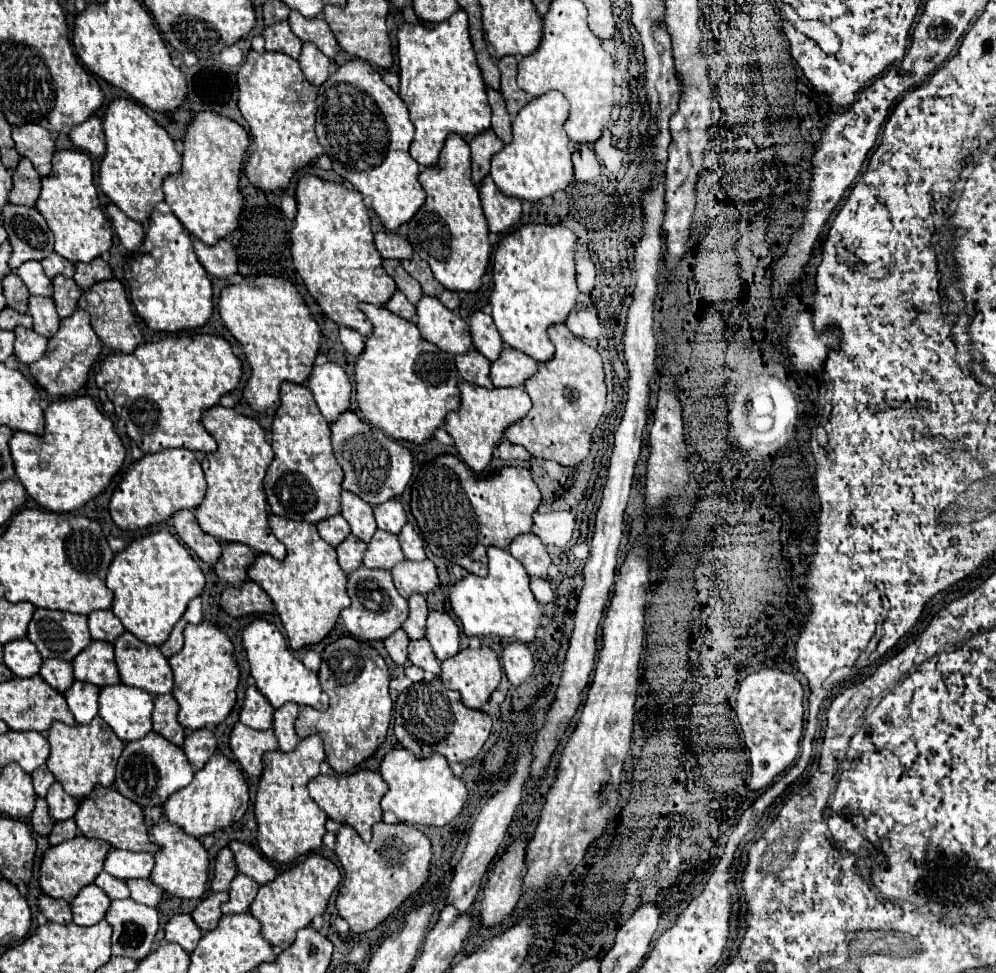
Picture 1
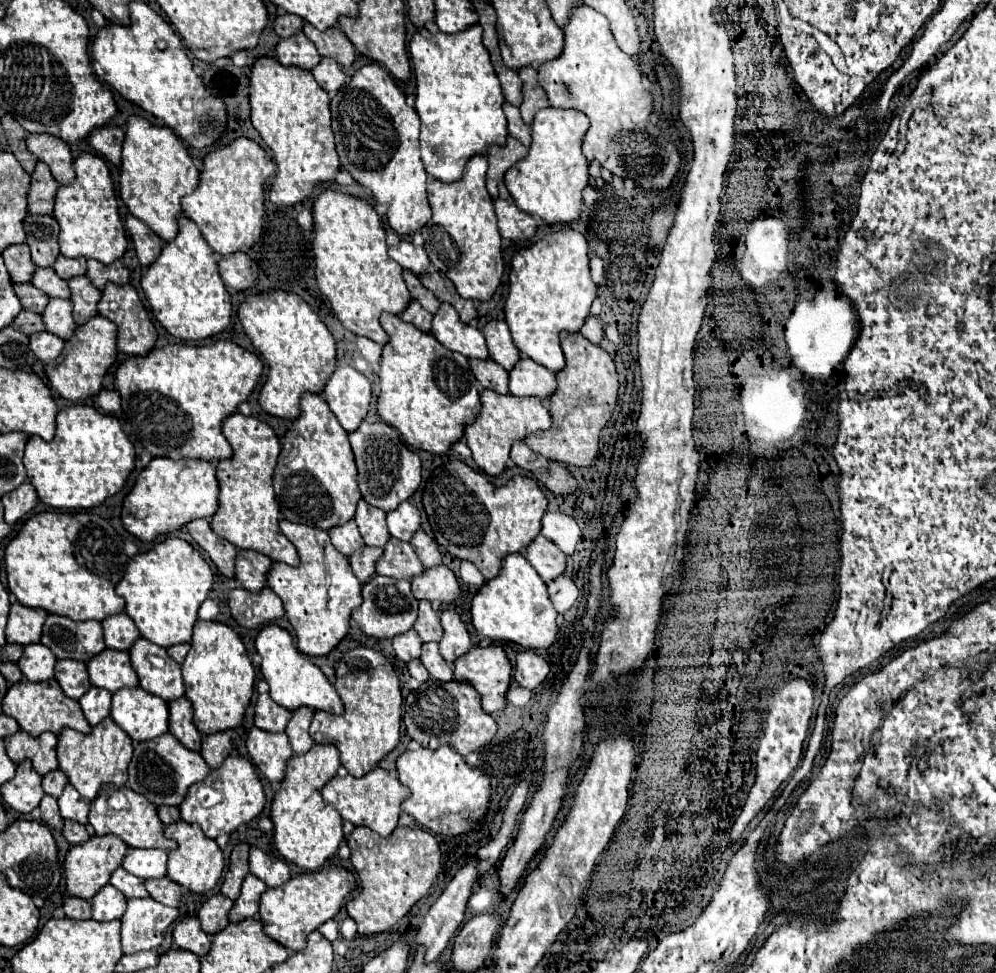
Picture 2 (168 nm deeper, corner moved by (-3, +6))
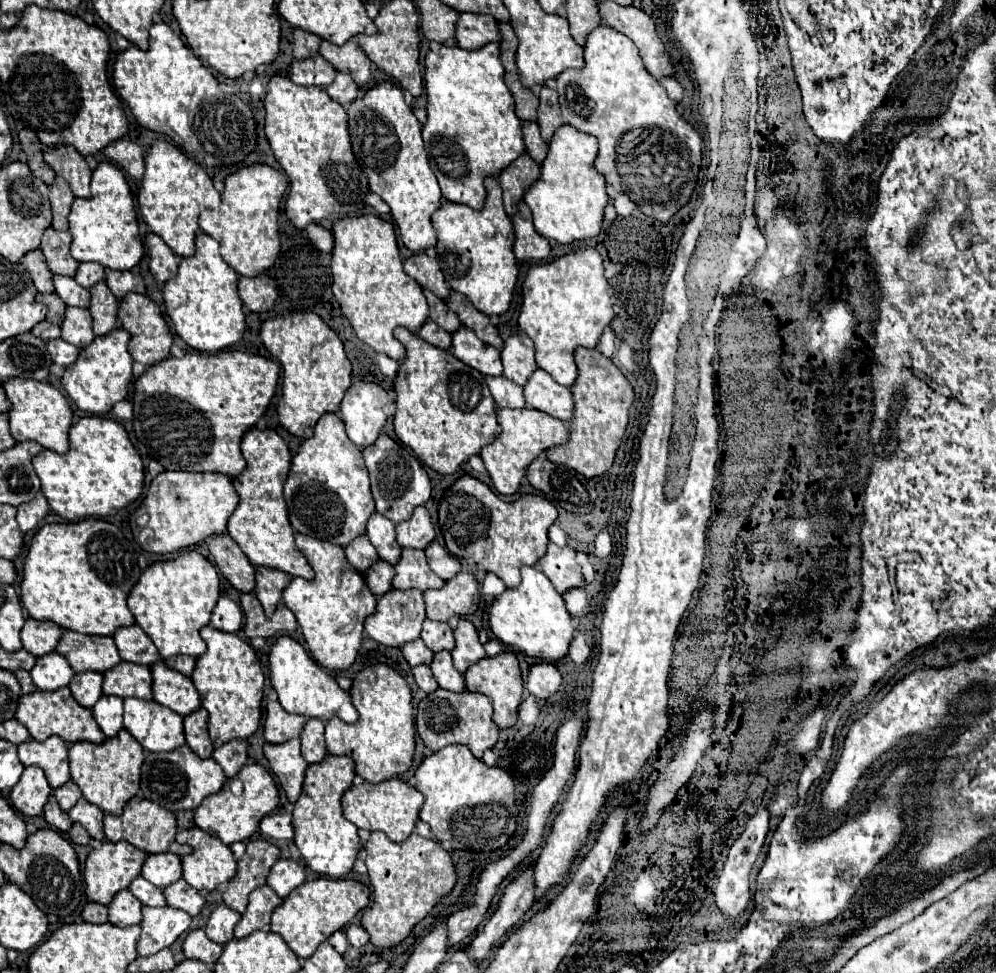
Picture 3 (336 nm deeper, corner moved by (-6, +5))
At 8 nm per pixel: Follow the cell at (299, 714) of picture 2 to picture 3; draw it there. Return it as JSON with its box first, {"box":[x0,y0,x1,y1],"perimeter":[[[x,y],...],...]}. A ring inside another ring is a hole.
{"box":[302,718,326,764],"perimeter":[[[310,718],[302,730],[302,756],[308,764],[318,764],[326,758],[326,742],[324,742],[324,722],[318,718]]]}

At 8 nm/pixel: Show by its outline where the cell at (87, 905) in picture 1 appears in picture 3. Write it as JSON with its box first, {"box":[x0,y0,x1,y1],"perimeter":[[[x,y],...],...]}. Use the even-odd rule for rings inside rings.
{"box":[108,890,142,928],"perimeter":[[[130,890],[118,892],[114,902],[108,906],[108,920],[118,928],[140,924],[142,922],[142,902]]]}

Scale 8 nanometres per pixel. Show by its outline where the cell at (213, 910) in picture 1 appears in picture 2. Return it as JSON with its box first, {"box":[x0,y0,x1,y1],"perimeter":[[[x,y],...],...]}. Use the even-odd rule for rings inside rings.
{"box":[197,893,233,935],"perimeter":[[[221,893],[209,897],[209,899],[201,905],[197,917],[199,917],[201,927],[203,927],[203,931],[205,931],[207,935],[213,935],[213,933],[217,933],[219,929],[227,927],[227,923],[229,923],[227,913],[229,913],[231,905],[233,905],[233,901],[227,899],[225,895],[221,895]]]}

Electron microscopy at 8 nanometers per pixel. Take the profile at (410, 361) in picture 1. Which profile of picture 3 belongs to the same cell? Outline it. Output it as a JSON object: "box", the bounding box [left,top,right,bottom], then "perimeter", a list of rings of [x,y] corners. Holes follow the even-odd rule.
{"box":[394,328,500,474],"perimeter":[[[398,328],[394,336],[404,344],[406,358],[394,380],[396,416],[394,432],[402,444],[414,450],[416,458],[438,474],[454,474],[470,456],[494,442],[500,434],[496,404],[478,370],[466,366],[450,352],[438,350],[416,334]]]}

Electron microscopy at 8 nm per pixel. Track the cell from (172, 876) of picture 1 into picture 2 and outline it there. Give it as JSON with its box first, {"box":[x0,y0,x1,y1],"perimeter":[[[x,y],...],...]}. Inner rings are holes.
{"box":[165,821,223,893],"perimeter":[[[175,821],[165,827],[165,837],[177,841],[177,849],[169,851],[169,861],[167,861],[167,877],[181,887],[193,891],[193,893],[207,893],[211,891],[221,875],[223,875],[223,853],[217,847],[217,843],[209,837],[203,837],[203,831],[195,823],[185,823],[185,821]]]}

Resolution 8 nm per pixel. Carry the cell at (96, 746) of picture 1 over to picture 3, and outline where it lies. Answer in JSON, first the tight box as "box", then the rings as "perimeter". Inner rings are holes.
{"box":[70,730,144,816],"perimeter":[[[120,730],[118,736],[106,738],[102,744],[76,742],[70,746],[72,780],[78,784],[78,788],[90,804],[114,816],[120,816],[124,804],[140,790],[142,762],[144,750],[128,730]]]}

